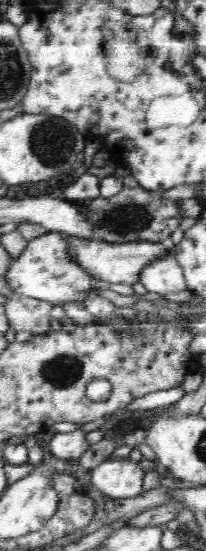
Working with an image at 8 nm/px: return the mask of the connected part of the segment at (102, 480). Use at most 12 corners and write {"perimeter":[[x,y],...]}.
{"perimeter":[[129,457],[107,459],[90,472],[112,497],[145,492],[147,472]]}

